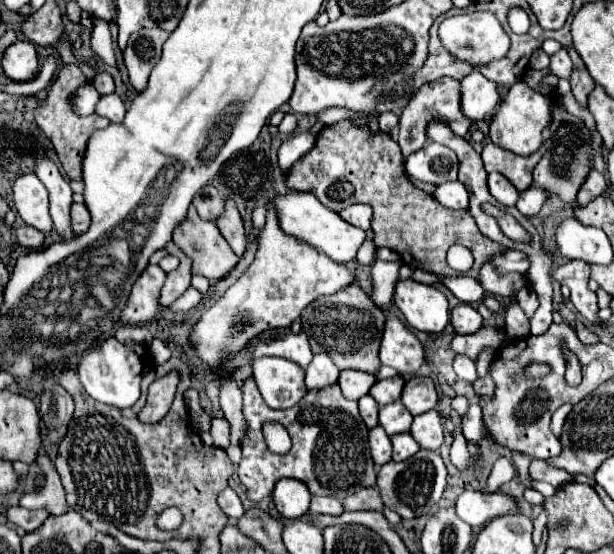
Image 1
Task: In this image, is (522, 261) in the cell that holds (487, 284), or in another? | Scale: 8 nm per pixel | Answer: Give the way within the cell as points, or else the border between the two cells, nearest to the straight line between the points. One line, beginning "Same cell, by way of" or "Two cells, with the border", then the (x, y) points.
Two cells, with the border (489, 263), (492, 263), (499, 271), (503, 273), (517, 272), (526, 275)

